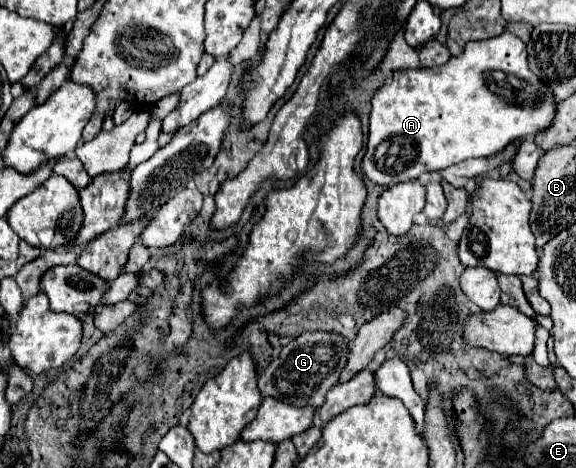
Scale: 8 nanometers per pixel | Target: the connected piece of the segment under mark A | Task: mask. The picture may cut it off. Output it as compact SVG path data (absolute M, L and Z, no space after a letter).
M501 34L497 38L491 40L481 40L481 42L467 42L465 50L459 56L453 56L445 66L431 70L431 68L417 68L417 70L397 70L393 72L393 78L389 84L381 86L375 96L373 96L373 108L371 108L371 118L369 118L369 144L367 144L367 152L363 158L363 172L367 174L367 178L375 184L383 184L383 186L391 186L397 182L407 182L413 178L419 178L423 172L437 172L443 170L447 166L453 166L457 162L469 160L469 158L485 158L491 154L501 152L507 144L527 138L531 134L543 132L551 126L553 118L555 118L555 110L557 110L557 102L553 92L531 72L529 68L529 60L527 60L527 46L521 38L513 36L513 34Z

